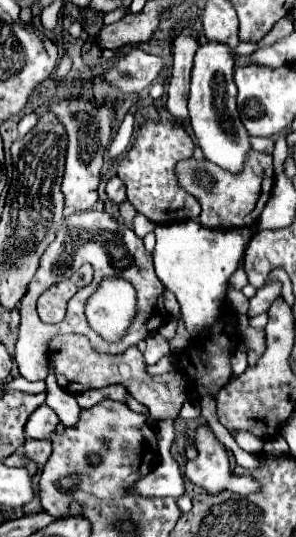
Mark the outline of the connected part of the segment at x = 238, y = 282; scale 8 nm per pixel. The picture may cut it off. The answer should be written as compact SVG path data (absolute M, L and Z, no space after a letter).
M240 263L240 267L232 273L232 279L228 281L232 289L242 289L244 285L248 285L248 279L246 279L246 273L244 273L244 265Z

